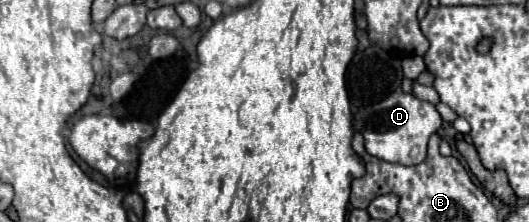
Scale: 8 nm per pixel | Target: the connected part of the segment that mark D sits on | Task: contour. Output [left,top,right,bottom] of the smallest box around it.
[353,93,441,165]

